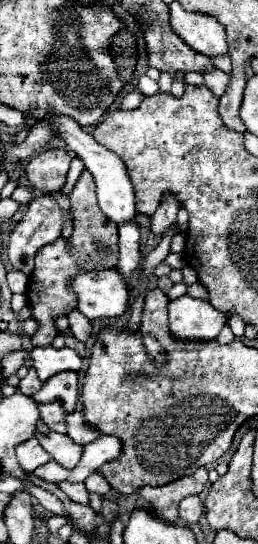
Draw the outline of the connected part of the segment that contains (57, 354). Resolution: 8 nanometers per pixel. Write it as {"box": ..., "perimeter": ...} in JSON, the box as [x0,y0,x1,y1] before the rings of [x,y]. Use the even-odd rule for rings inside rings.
{"box":[30,346,82,382],"perimeter":[[[54,346],[32,348],[30,358],[32,358],[32,366],[36,368],[38,378],[42,382],[46,382],[50,376],[54,376],[58,372],[64,372],[64,370],[80,372],[80,368],[82,368],[82,358],[70,348],[62,348],[62,350],[56,350]]]}

